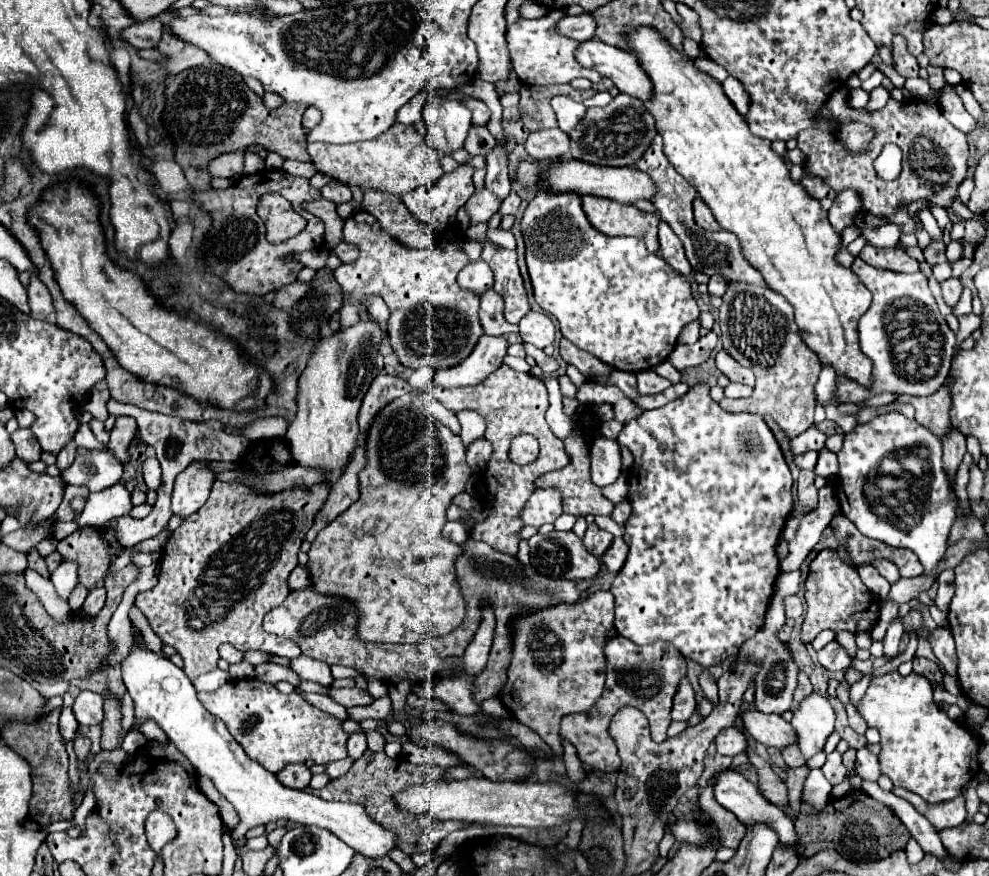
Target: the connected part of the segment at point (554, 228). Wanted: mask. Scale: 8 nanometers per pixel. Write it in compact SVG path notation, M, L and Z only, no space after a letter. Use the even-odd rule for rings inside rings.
M538 186L520 228L536 304L558 320L570 342L616 370L636 374L664 362L682 328L700 314L682 274L650 254L638 238L600 234L582 212L576 192L550 194Z

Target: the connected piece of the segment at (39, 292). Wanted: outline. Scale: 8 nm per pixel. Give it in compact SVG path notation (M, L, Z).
M38 276L30 278L28 298L30 298L30 308L32 308L32 316L34 318L46 318L46 316L50 316L54 312L50 292L46 290L46 286L42 286Z

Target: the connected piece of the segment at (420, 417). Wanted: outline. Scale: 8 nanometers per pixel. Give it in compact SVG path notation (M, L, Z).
M392 400L388 402L372 420L368 434L366 434L366 466L360 470L358 474L360 478L360 498L344 512L340 514L334 522L330 522L320 534L318 538L312 542L312 548L308 552L310 560L306 564L310 578L312 578L312 586L322 592L322 594L332 594L332 596L344 596L350 598L358 604L360 610L360 620L358 620L358 634L362 640L366 642L392 642L392 644L414 644L414 642L424 642L430 638L438 638L444 636L448 632L452 632L466 614L464 608L464 600L460 594L460 588L456 584L456 576L454 576L454 560L462 554L462 548L446 538L442 538L442 526L446 524L446 508L452 502L452 498L460 492L464 492L466 482L472 478L472 470L466 464L466 446L462 444L460 436L452 434L442 422L438 422L436 418L428 416L422 406L418 402L408 402L408 400Z

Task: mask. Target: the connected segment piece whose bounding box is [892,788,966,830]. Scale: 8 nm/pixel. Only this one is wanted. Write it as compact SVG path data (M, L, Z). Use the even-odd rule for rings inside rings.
M892 788L892 792L904 800L908 800L922 816L926 816L930 820L930 824L936 830L944 830L944 828L956 828L966 820L966 806L964 806L964 798L956 796L948 802L940 802L940 804L928 804L922 802L918 798L918 794L910 794L908 790L902 788Z

